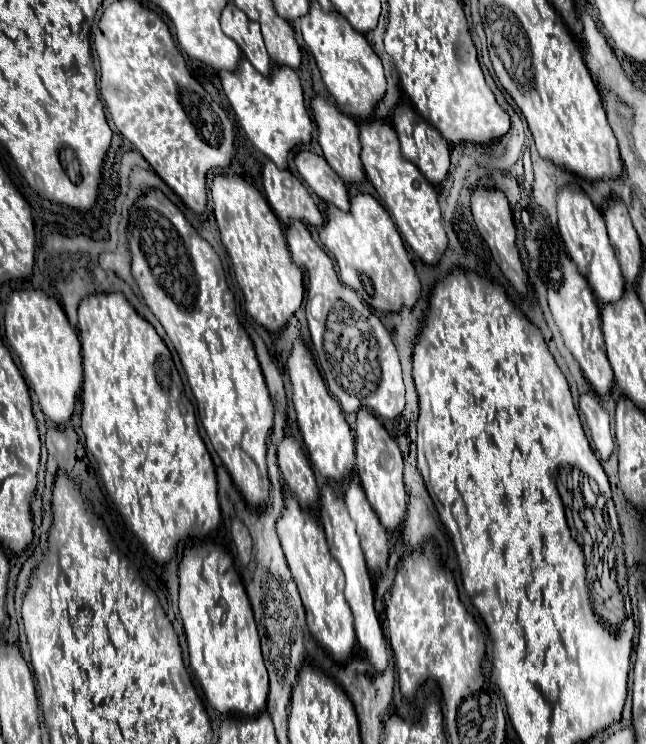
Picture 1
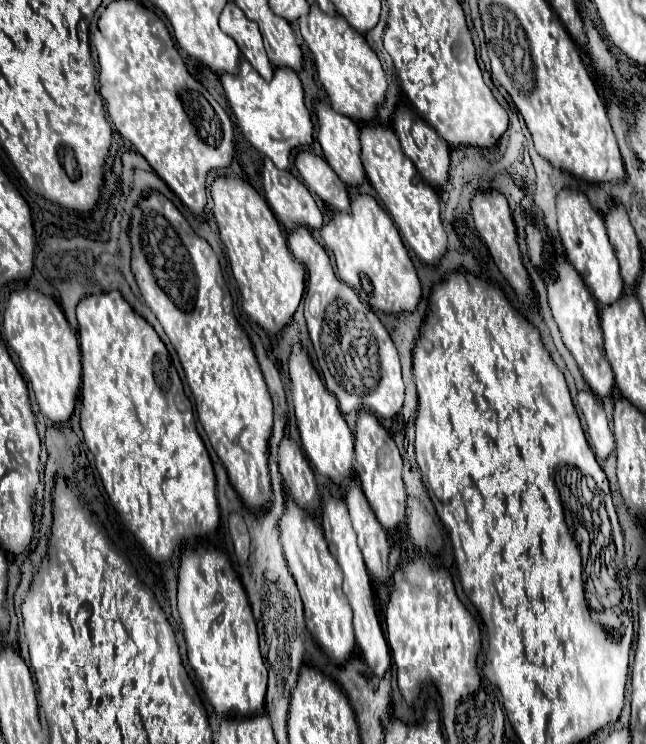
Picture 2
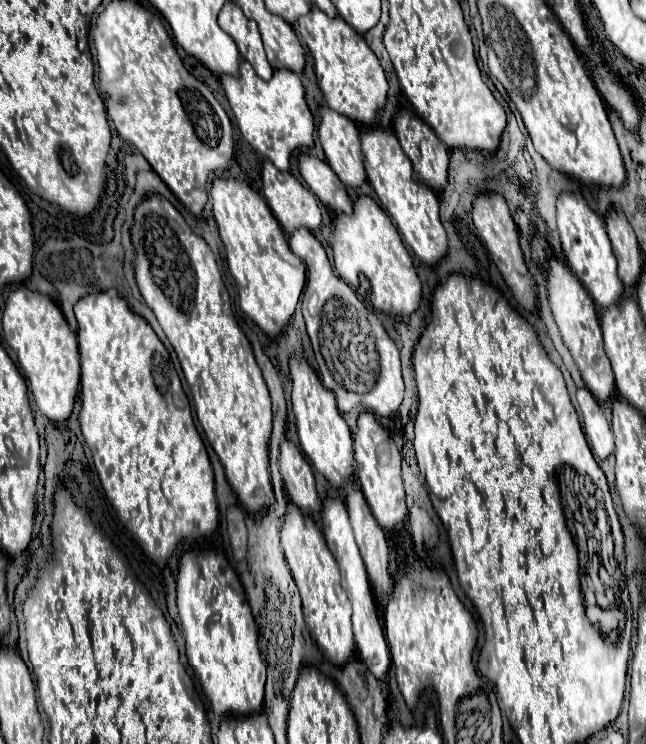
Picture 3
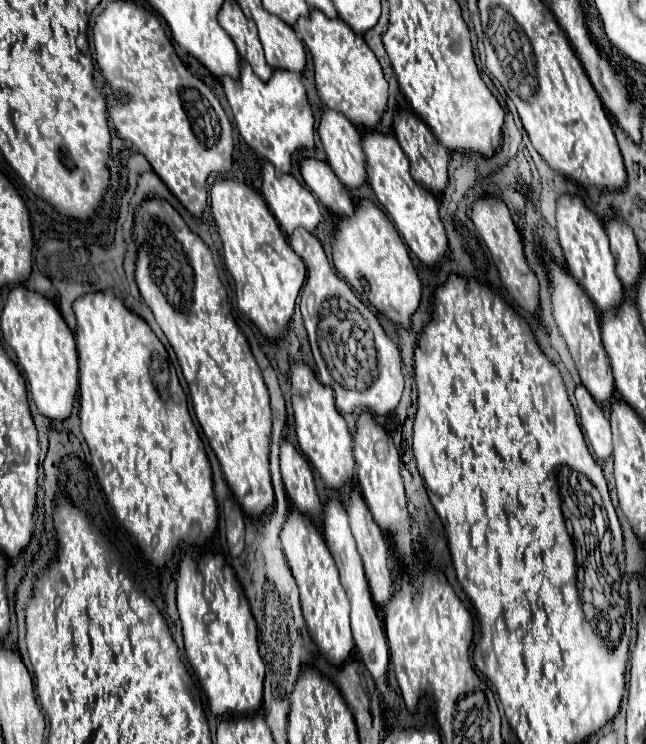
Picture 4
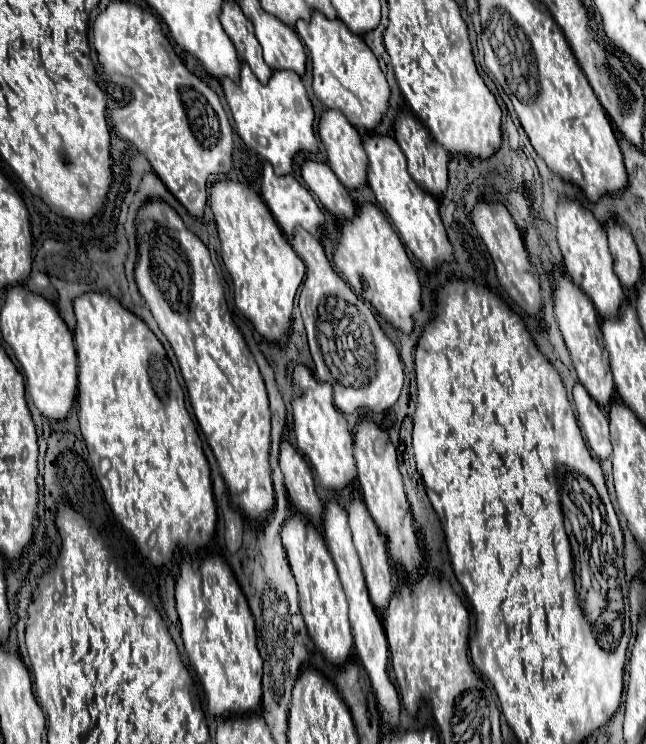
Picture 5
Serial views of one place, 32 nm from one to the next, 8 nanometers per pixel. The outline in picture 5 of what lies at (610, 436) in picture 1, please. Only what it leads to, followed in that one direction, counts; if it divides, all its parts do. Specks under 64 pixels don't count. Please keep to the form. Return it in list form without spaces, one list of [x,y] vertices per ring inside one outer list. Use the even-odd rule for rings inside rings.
[[[582,384],[574,386],[574,404],[578,410],[578,424],[588,440],[588,446],[592,448],[596,458],[606,460],[612,454],[608,418],[602,414],[602,410],[590,398],[590,394]]]

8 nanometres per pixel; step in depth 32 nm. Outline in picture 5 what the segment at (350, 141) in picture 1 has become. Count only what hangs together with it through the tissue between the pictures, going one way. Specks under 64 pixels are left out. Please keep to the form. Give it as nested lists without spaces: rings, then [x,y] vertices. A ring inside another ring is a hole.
[[[326,110],[320,118],[318,134],[328,154],[328,166],[338,180],[350,190],[360,188],[366,182],[368,160],[358,130],[340,112]]]

